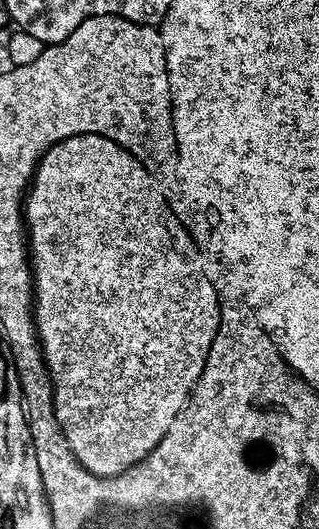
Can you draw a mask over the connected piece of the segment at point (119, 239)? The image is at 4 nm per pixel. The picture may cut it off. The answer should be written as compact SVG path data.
M104 135L69 137L42 154L24 197L24 224L28 230L28 260L34 283L34 327L38 330L38 340L42 342L42 358L46 361L50 388L54 391L54 418L62 428L71 457L77 459L95 479L116 479L125 469L138 466L157 447L168 427L172 427L172 419L176 419L186 405L204 371L208 351L218 338L218 325L224 316L218 292L214 290L214 281L201 259L195 256L194 245L187 240L182 229L178 229L178 233L170 233L170 241L178 237L178 257L170 257L170 241L162 241L166 233L158 233L158 229L154 229L154 190L150 189L145 173L116 142Z

